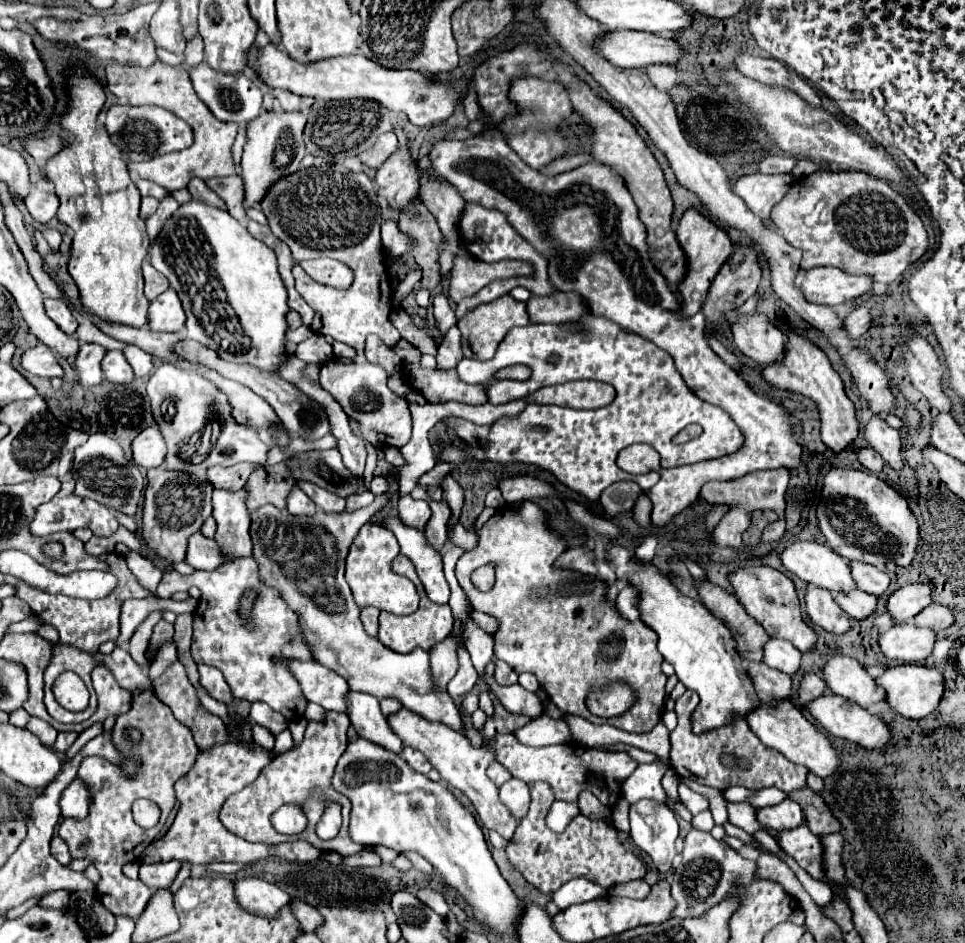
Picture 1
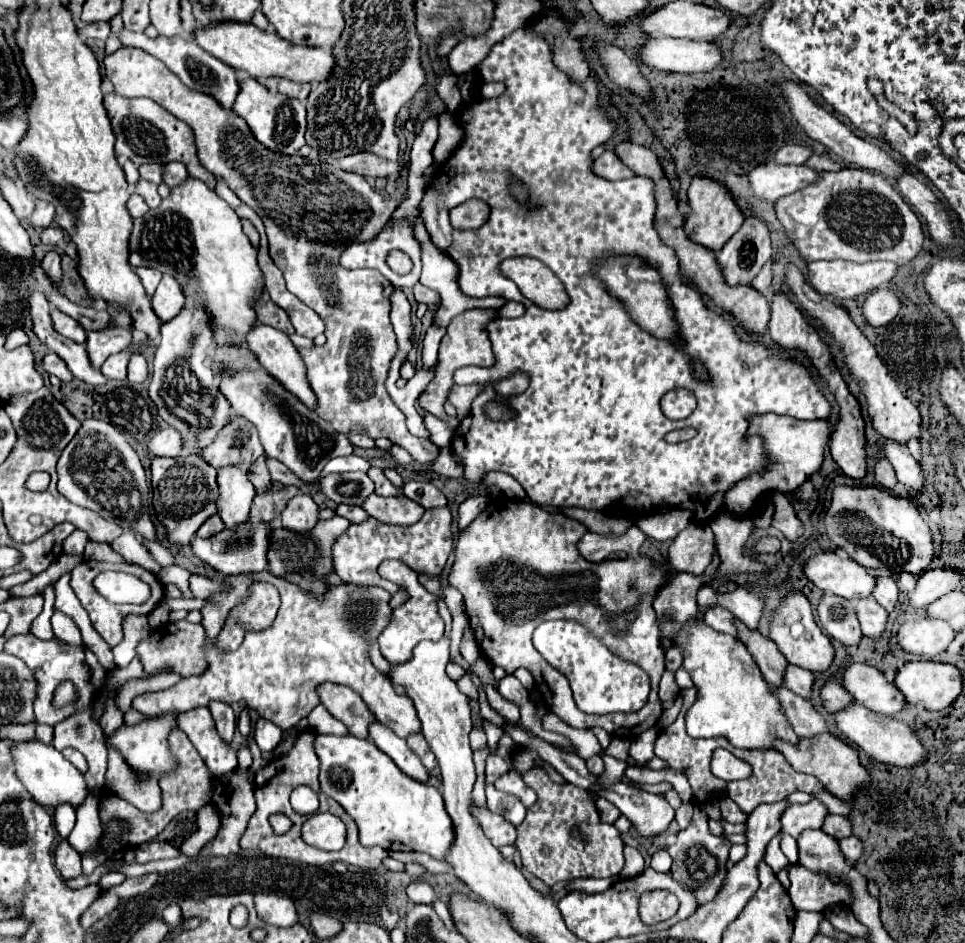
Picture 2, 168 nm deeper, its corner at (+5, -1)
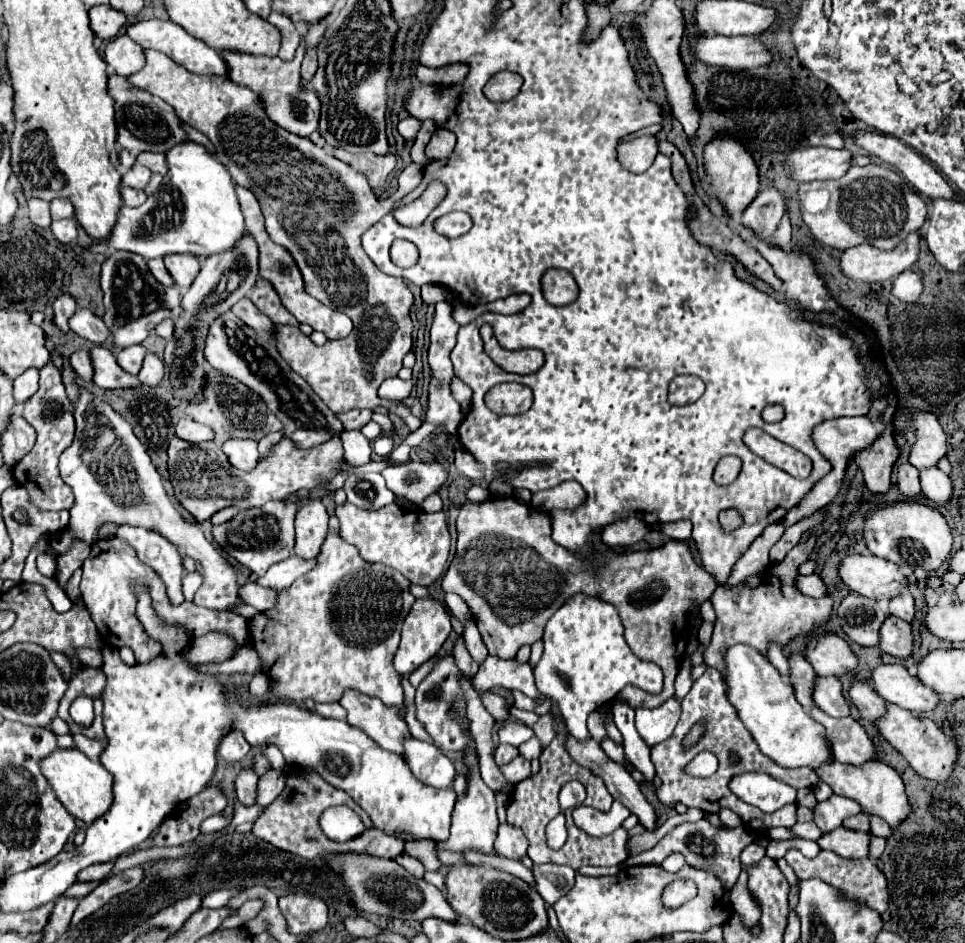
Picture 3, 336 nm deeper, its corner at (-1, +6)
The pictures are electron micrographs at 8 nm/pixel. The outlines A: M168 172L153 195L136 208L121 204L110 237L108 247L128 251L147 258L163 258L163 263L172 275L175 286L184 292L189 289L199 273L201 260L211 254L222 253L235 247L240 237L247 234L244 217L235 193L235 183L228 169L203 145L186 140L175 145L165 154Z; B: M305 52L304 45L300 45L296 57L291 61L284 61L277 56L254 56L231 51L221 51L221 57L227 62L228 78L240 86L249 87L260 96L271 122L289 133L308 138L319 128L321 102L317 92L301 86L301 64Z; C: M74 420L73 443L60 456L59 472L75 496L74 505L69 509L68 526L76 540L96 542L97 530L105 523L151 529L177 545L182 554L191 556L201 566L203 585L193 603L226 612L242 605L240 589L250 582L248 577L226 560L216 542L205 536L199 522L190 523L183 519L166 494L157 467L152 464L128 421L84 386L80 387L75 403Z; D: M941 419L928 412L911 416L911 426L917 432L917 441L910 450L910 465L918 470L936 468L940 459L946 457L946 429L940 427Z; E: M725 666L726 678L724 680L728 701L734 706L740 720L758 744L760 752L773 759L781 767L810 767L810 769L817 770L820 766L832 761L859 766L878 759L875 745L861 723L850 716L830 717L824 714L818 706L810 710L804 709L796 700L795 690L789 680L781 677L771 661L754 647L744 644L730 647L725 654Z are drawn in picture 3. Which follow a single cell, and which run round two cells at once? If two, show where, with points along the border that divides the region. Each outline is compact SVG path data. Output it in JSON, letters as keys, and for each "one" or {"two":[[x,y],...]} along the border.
{"A":{"two":[[163,258],[171,252],[185,251],[191,252],[200,260]]},"B":"one","C":"one","D":"one","E":{"two":[[809,710],[809,714],[823,726],[825,737],[835,760]]}}

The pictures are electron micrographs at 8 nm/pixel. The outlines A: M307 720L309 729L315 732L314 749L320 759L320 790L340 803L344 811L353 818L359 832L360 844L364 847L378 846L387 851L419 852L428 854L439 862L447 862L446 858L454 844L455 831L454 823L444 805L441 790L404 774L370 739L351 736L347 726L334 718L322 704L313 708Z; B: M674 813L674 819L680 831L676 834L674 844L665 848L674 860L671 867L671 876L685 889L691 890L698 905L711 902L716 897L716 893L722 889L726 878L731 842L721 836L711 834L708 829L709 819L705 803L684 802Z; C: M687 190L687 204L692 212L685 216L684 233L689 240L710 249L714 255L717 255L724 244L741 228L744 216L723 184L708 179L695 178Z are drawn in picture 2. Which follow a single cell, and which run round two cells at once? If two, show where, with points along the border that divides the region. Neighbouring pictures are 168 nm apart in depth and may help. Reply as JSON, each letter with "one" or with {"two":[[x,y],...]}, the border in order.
{"A":{"two":[[315,733],[324,732],[335,735],[345,735],[348,733]]},"B":{"two":[[693,802],[693,813],[689,824],[680,830]]},"C":"one"}

